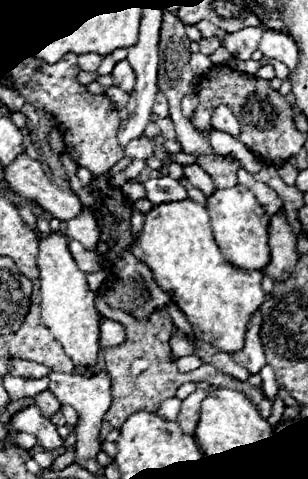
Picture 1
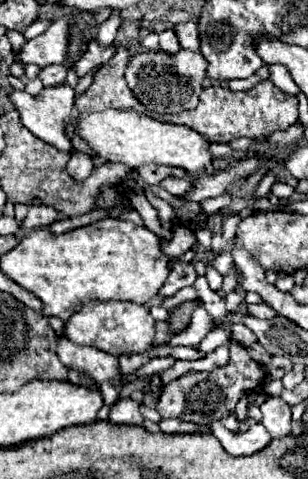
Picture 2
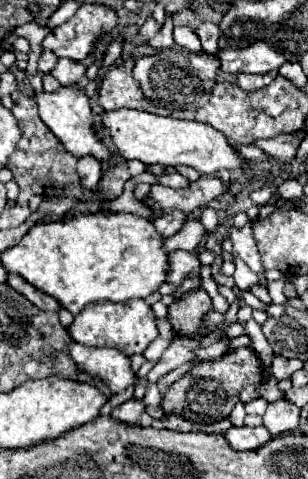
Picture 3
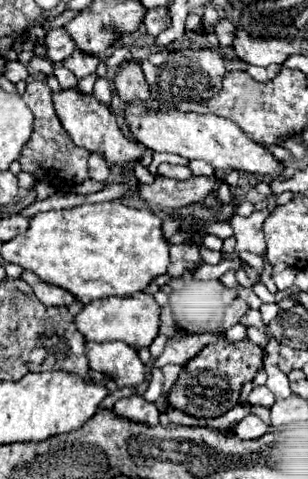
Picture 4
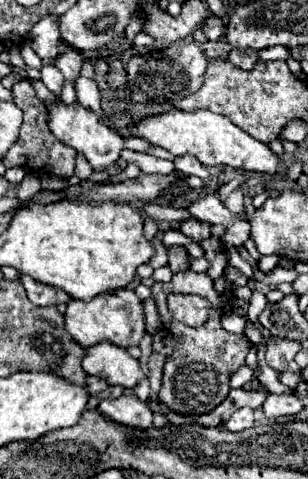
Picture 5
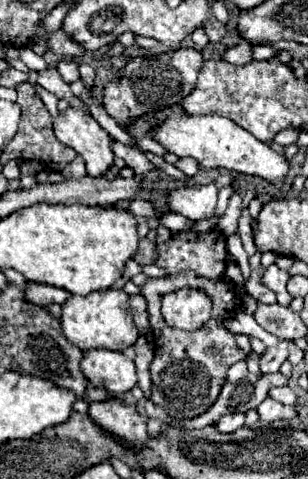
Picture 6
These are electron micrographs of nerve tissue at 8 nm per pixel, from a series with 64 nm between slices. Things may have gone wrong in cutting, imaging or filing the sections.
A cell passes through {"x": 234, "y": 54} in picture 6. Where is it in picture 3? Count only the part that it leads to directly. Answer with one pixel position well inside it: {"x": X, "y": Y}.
{"x": 247, "y": 82}

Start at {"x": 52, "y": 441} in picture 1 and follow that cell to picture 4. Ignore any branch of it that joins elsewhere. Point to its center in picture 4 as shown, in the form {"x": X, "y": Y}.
{"x": 110, "y": 15}

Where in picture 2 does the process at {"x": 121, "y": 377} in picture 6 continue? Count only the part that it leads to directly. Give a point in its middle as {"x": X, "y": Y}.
{"x": 99, "y": 367}

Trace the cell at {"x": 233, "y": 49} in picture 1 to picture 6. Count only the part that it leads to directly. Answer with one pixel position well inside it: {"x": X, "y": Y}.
{"x": 270, "y": 410}

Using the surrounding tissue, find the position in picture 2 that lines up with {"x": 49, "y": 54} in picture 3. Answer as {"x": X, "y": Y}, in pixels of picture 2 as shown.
{"x": 35, "y": 60}

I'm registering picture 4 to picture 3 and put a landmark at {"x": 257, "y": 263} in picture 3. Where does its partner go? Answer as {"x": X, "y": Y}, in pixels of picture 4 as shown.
{"x": 265, "y": 256}

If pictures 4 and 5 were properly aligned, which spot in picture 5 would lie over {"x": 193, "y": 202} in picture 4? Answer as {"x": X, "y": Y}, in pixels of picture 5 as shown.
{"x": 179, "y": 196}

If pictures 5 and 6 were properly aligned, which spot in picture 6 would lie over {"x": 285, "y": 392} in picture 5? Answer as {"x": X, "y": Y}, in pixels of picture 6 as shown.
{"x": 277, "y": 393}

